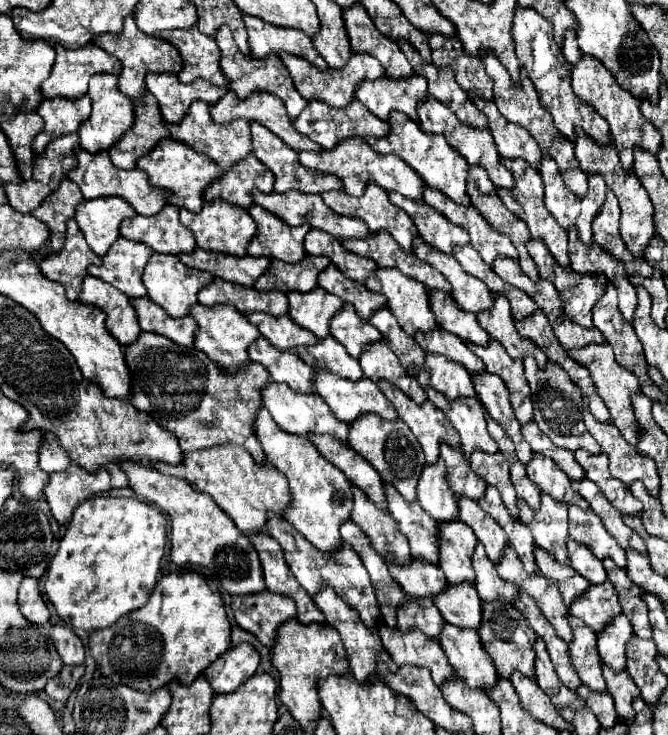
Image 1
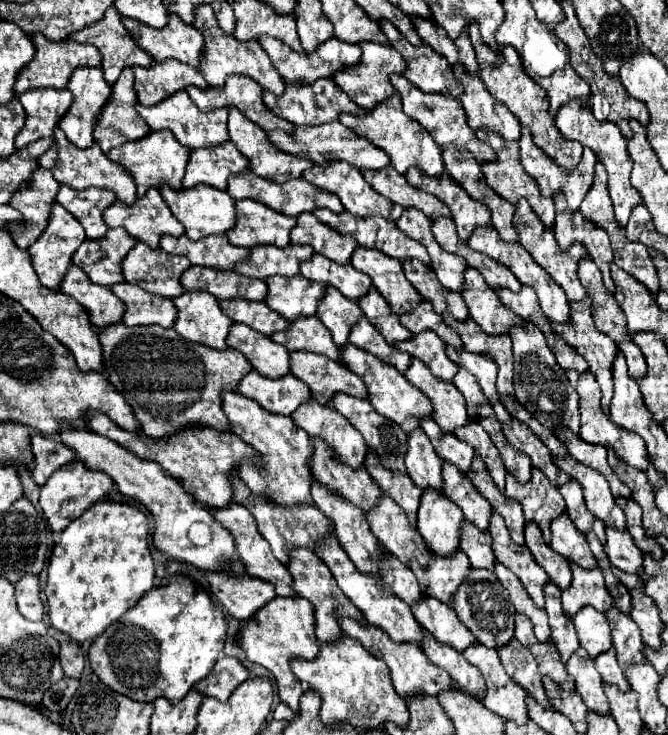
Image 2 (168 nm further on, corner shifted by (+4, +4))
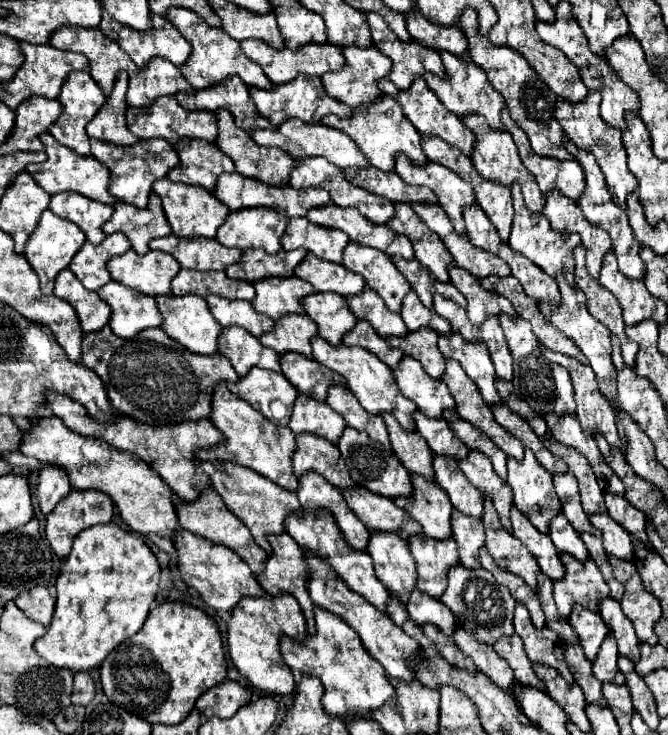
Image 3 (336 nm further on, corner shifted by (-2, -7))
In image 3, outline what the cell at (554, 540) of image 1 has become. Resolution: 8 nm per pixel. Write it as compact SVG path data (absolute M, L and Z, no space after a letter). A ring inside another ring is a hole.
M524 448L524 458L516 460L516 458L508 458L508 476L506 482L512 486L514 490L514 504L516 508L528 516L528 520L544 534L548 534L548 522L550 518L554 518L556 514L560 514L560 500L558 494L554 492L554 484L552 484L552 474L542 468L542 464L538 464L538 460L534 458L530 448Z

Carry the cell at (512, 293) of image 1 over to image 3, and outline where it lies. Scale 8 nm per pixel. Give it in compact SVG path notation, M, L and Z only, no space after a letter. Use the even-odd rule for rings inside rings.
M452 232L444 238L444 244L452 254L454 264L462 266L474 276L490 276L490 274L508 276L510 274L510 268L502 258L474 248L474 244L470 244L470 238L466 234Z

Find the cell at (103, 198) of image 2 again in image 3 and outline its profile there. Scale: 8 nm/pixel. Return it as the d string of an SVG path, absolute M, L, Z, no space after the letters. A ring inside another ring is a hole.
M60 192L50 198L48 208L66 220L72 220L86 234L88 242L100 244L104 240L102 224L110 220L114 206L98 204L96 200L86 200L86 196L74 196L74 192Z

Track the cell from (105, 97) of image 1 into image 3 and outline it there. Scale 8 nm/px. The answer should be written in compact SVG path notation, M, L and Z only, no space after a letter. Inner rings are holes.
M80 70L80 72L70 72L70 76L66 78L66 84L62 84L60 94L58 94L56 100L62 104L62 114L58 116L56 124L52 124L48 128L48 134L52 134L62 146L66 146L66 148L70 148L70 150L74 150L74 152L78 152L82 156L90 156L86 124L102 108L102 104L106 102L106 96L98 88L98 84L90 78L90 74L86 70Z

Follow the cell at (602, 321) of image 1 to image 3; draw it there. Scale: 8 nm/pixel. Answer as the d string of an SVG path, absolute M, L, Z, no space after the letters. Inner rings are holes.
M582 246L574 248L574 260L576 260L576 270L574 270L574 280L576 286L586 294L586 306L590 310L590 314L598 320L602 320L606 324L606 328L616 334L620 338L620 342L628 342L626 334L624 334L624 320L622 320L622 312L618 306L618 300L606 292L606 288L602 288L588 272L584 266L584 254L586 250Z

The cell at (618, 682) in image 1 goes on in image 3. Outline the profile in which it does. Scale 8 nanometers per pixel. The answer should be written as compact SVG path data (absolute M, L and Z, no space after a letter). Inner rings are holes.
M606 636L606 640L602 642L602 648L598 652L598 660L592 662L592 672L600 682L624 682L618 666L618 650L614 644L614 636Z

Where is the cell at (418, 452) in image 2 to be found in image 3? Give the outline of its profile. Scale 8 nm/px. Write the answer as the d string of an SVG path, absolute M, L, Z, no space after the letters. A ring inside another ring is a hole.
M382 416L388 432L390 432L390 444L394 454L400 458L400 462L404 464L404 468L410 474L420 474L424 478L434 478L434 470L432 470L432 452L430 446L426 444L426 440L422 440L422 436L418 436L418 432L406 432L396 420L394 416Z

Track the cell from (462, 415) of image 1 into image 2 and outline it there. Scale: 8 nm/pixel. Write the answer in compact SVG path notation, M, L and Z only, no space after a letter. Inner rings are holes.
M412 359L404 375L416 389L420 389L432 401L434 421L442 427L444 433L454 433L456 427L464 427L470 423L462 393L452 383L436 379L422 361Z

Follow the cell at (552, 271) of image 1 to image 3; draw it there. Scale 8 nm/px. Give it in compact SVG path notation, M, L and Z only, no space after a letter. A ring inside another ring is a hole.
M520 184L510 186L512 202L514 202L514 224L510 232L510 248L524 254L528 260L532 260L536 266L540 266L548 276L556 276L558 272L566 272L568 268L574 268L572 250L580 244L578 234L558 234L550 228L550 222L544 216L538 216L536 212L530 212L522 200Z

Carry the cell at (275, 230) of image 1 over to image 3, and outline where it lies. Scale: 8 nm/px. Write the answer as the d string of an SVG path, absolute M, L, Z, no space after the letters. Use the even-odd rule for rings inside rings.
M244 208L226 216L226 224L218 228L216 240L228 248L262 248L274 254L282 250L280 238L286 224L288 218L272 208Z

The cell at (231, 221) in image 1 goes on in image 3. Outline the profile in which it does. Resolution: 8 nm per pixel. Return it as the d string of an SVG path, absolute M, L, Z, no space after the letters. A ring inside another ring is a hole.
M162 178L162 180L154 182L152 190L160 196L166 220L168 220L172 232L180 238L194 238L194 236L216 238L216 230L222 226L222 222L230 214L230 210L222 202L218 202L206 188L180 184L180 182L172 182L168 178Z

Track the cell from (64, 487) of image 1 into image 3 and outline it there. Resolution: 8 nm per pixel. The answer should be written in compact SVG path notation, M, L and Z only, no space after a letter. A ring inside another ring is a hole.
M72 490L56 508L54 512L50 512L46 516L46 538L52 546L52 550L60 556L66 558L72 550L72 542L74 538L84 530L90 528L94 524L108 524L114 516L114 504L108 500L106 494L98 492L98 490L84 490L84 492L76 492Z

